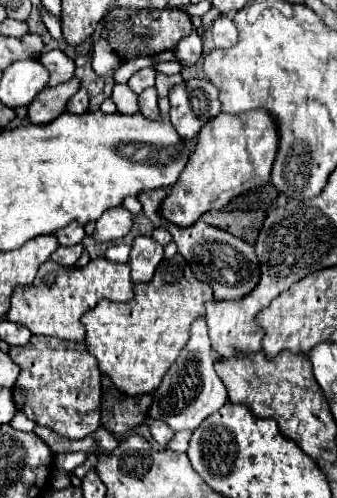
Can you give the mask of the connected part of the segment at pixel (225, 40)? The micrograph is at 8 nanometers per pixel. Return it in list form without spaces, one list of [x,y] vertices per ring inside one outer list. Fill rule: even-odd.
[[[220,16],[212,24],[212,38],[216,48],[228,48],[238,42],[238,30],[230,18]]]

